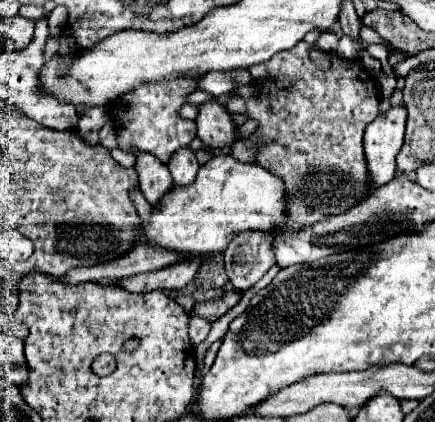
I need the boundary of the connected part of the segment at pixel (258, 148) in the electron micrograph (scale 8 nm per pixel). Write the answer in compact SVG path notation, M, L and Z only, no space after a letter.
M300 41L296 49L286 49L284 53L276 53L276 57L268 61L266 69L268 69L268 79L252 83L256 89L254 95L250 97L228 95L226 111L230 115L242 113L248 119L258 121L256 131L248 139L234 143L230 147L230 153L238 157L238 161L252 161L262 165L272 175L284 181L286 223L276 231L244 231L230 241L230 245L224 251L224 269L236 291L246 291L252 285L256 285L266 275L266 271L276 263L274 259L276 247L272 245L276 237L282 237L288 231L300 231L328 217L346 213L348 209L356 207L358 203L366 201L372 195L372 181L364 157L362 135L366 125L372 123L376 115L380 115L378 109L380 91L378 91L378 81L370 75L370 71L362 65L362 61L360 59L346 61L338 53L324 53L320 47L316 45L308 47L306 41Z

